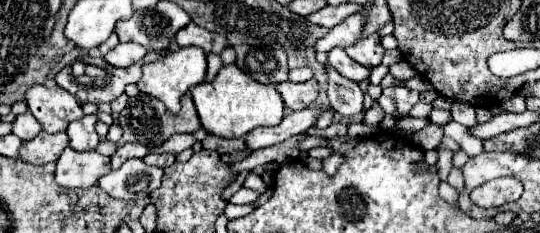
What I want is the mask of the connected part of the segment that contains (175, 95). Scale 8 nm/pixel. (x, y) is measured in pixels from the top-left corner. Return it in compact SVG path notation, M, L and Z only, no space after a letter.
M188 46L188 48L176 48L152 64L144 64L142 78L138 80L136 86L140 88L140 92L162 100L164 106L174 114L180 112L182 94L188 92L192 86L202 84L204 78L206 78L206 54L196 46Z

